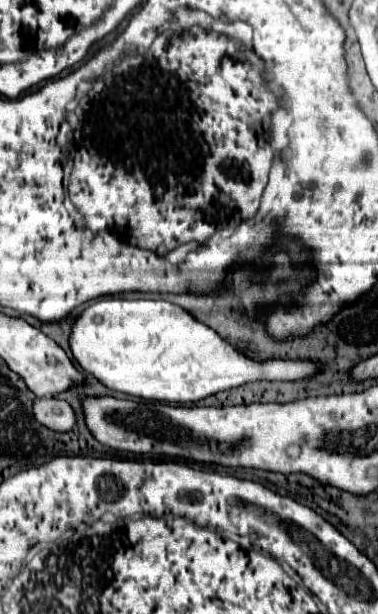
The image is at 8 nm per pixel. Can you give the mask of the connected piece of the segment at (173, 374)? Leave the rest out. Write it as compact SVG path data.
M104 298L86 306L78 316L70 336L70 348L86 374L98 378L104 386L150 400L198 402L220 390L230 390L256 380L304 380L322 370L320 362L310 360L252 360L236 352L212 328L194 320L184 308L164 300L124 300Z

